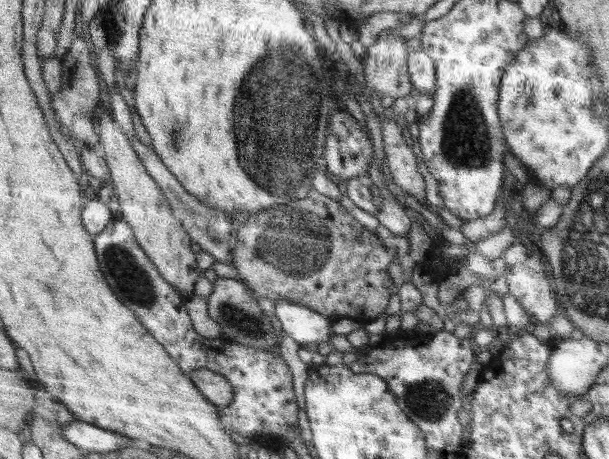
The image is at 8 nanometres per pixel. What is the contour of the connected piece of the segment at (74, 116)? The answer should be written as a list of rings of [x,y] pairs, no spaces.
[[[75,37],[70,50],[62,60],[60,90],[52,94],[52,108],[54,109],[57,120],[68,127],[71,136],[83,140],[85,145],[96,145],[98,135],[94,133],[94,119],[96,119],[96,107],[98,107],[98,79],[90,63],[90,45]]]

